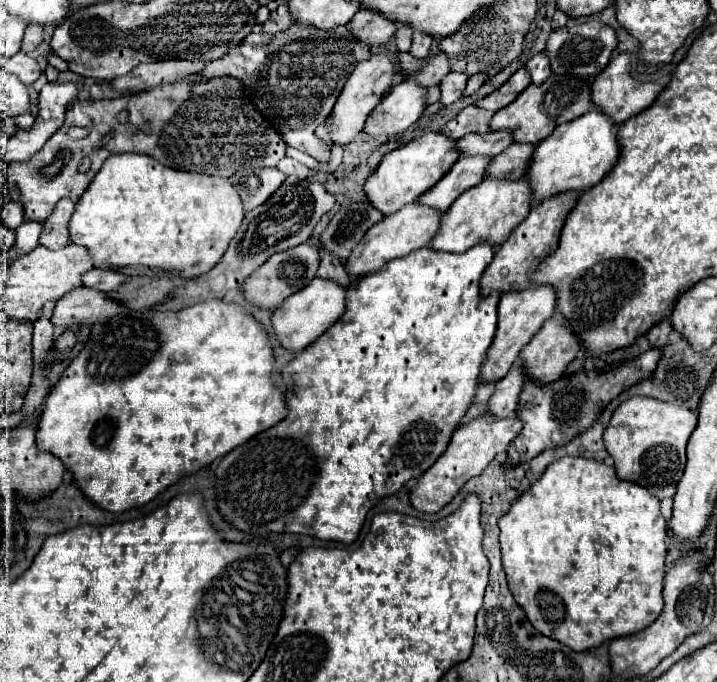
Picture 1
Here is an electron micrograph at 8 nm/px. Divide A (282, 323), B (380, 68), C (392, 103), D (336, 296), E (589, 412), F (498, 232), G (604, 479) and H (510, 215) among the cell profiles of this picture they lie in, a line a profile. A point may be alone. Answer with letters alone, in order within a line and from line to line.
A D
B
C
E
F H
G

